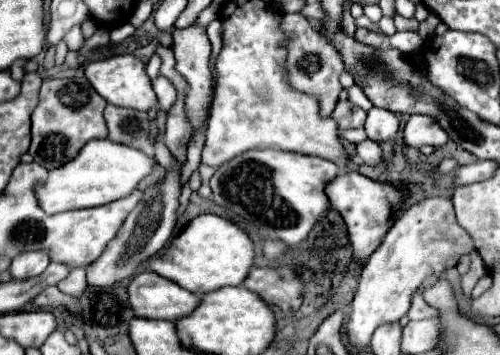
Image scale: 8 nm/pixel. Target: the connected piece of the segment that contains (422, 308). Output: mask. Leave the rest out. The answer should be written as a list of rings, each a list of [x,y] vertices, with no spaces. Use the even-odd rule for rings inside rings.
[[[420,292],[414,294],[412,306],[410,306],[410,312],[408,312],[408,318],[410,318],[410,320],[424,320],[424,318],[434,318],[434,316],[436,316],[436,310],[430,308],[430,306],[424,302],[422,294],[420,294]]]

